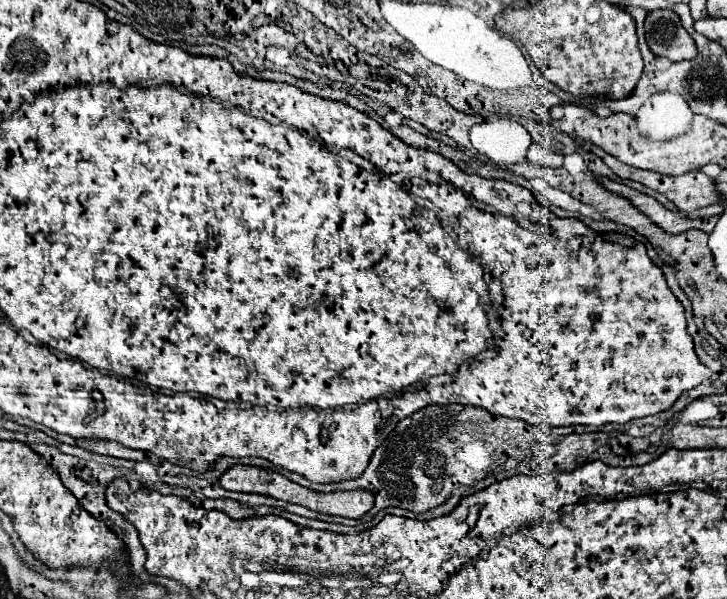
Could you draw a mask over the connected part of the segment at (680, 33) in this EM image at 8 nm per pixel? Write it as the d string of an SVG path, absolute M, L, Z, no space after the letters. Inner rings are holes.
M653 10L645 18L645 38L655 56L665 56L671 62L693 60L697 48L693 38L681 26L673 10Z

